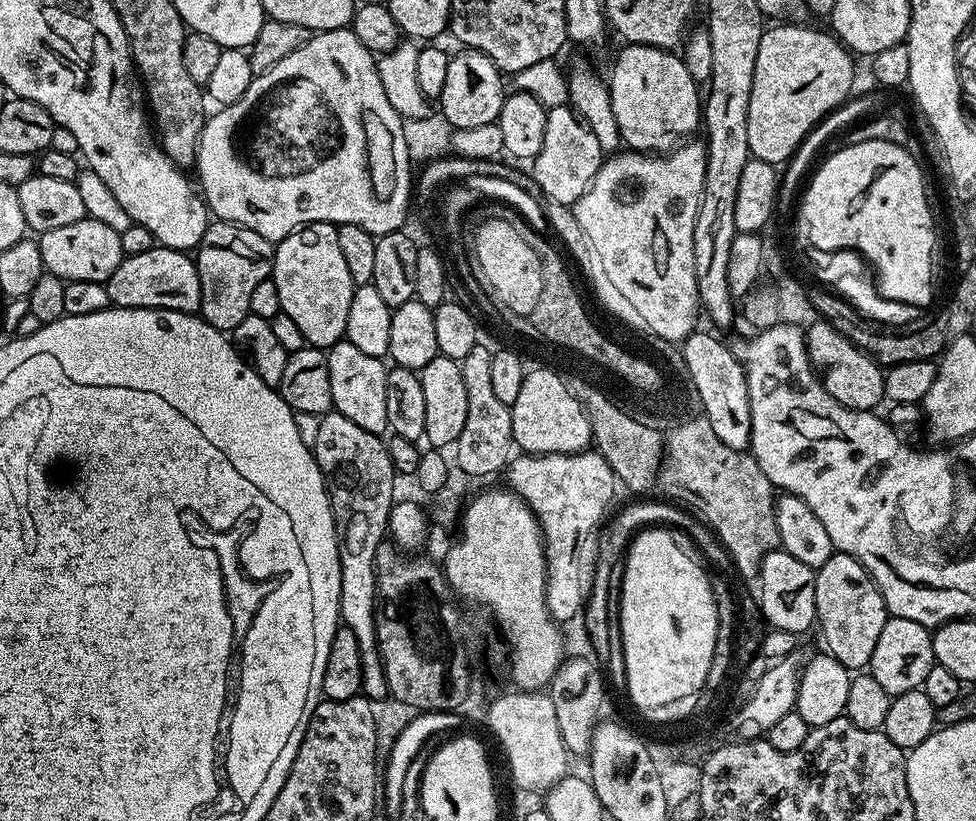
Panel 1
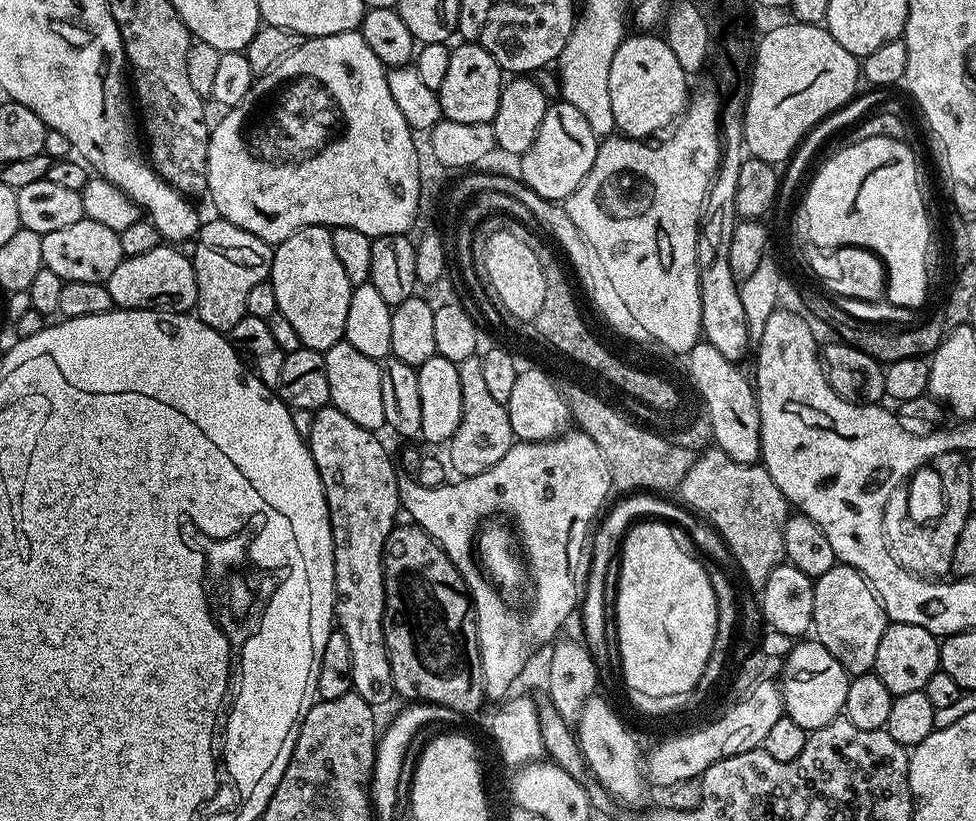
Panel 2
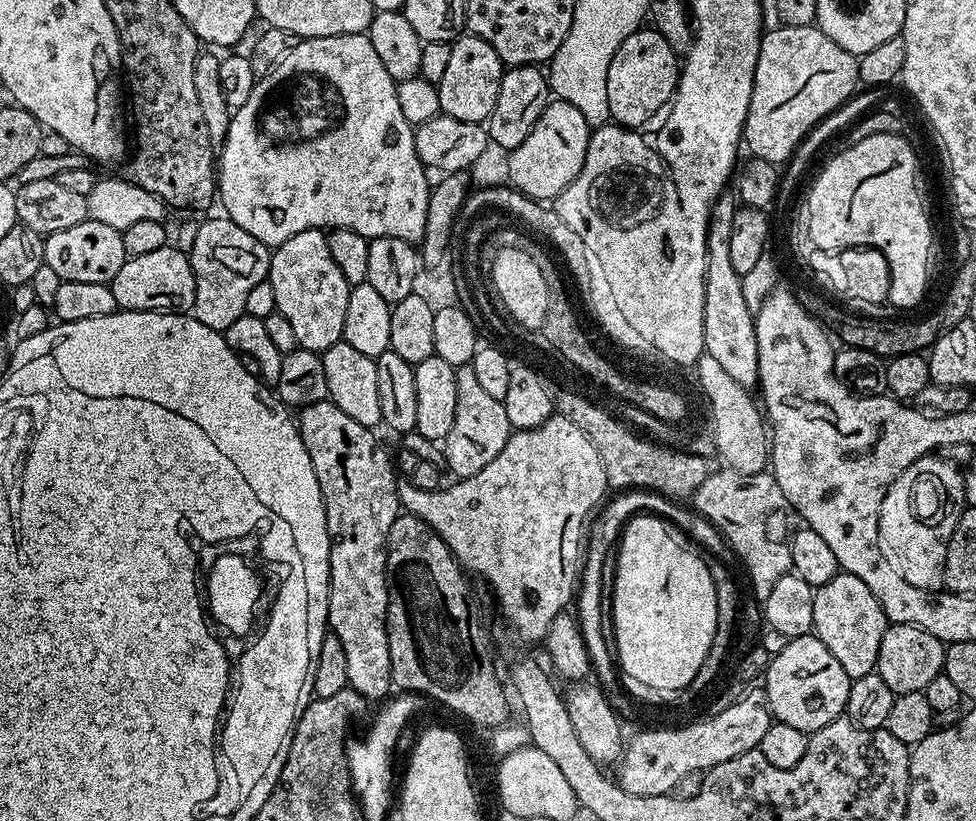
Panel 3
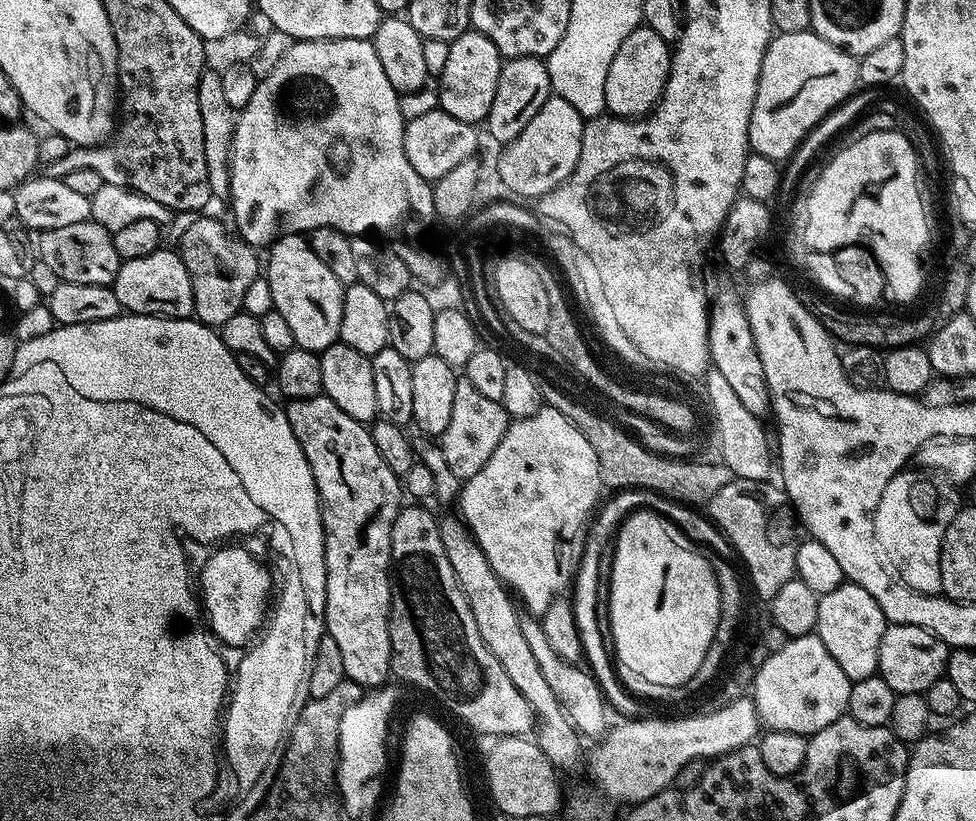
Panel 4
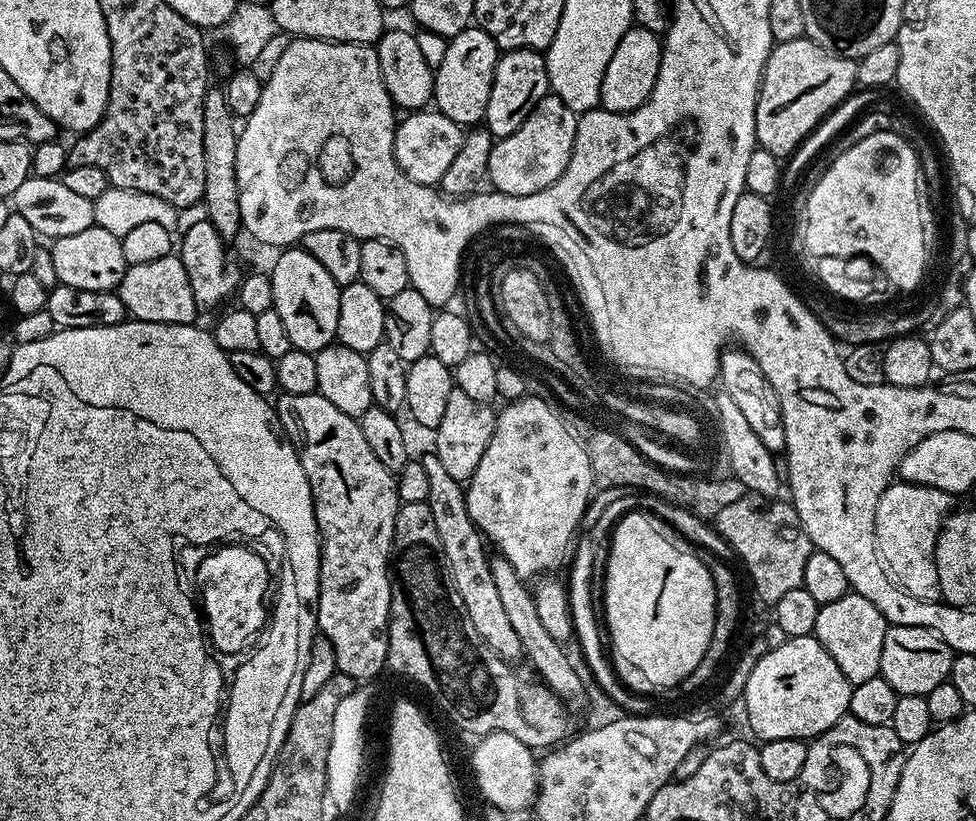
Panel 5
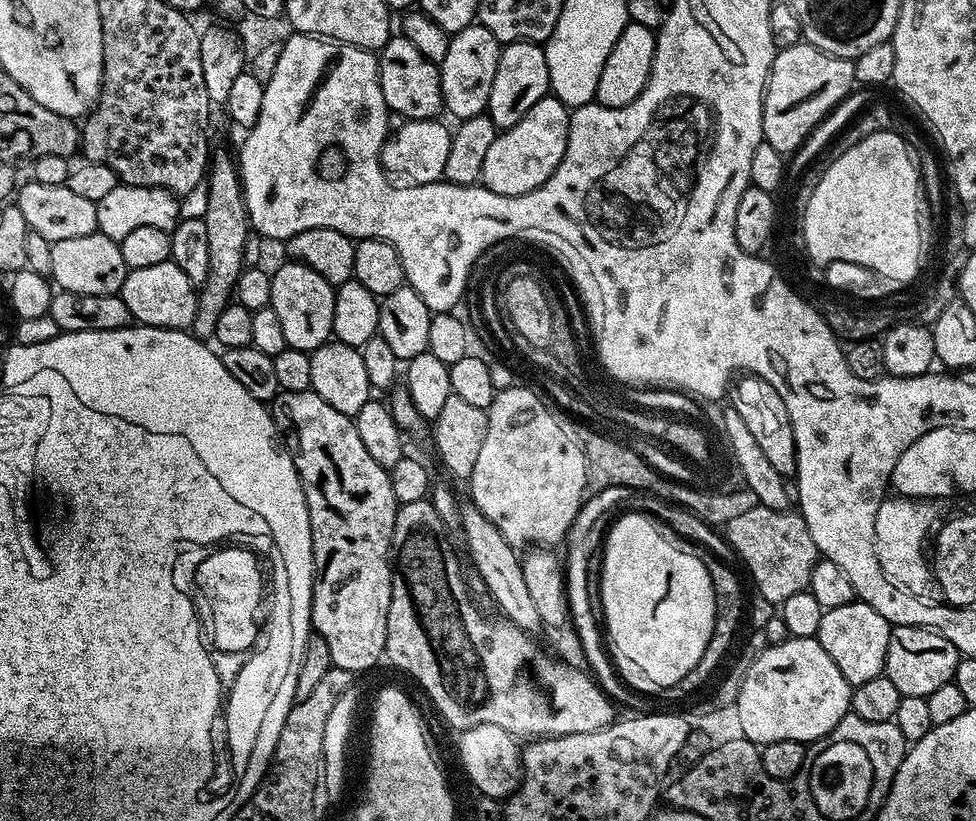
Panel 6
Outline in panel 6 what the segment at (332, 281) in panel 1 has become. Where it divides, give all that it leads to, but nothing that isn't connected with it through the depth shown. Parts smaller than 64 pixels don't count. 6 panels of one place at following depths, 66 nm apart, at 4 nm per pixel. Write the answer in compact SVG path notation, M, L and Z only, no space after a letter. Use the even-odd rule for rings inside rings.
M284 262L280 269L272 272L270 286L270 307L282 322L282 330L286 334L289 348L311 353L318 346L329 343L333 339L332 323L334 322L334 298L336 288L318 270L310 270L310 266L295 262Z

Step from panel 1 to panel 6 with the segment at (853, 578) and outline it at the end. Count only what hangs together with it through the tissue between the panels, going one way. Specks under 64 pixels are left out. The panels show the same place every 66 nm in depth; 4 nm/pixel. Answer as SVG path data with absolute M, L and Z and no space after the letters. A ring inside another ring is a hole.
M852 600L846 606L825 608L822 622L818 622L815 639L834 658L834 666L842 670L842 678L850 685L870 682L870 678L878 678L884 670L886 662L886 646L890 646L890 634L893 625L878 614L878 610L866 606L860 600Z

